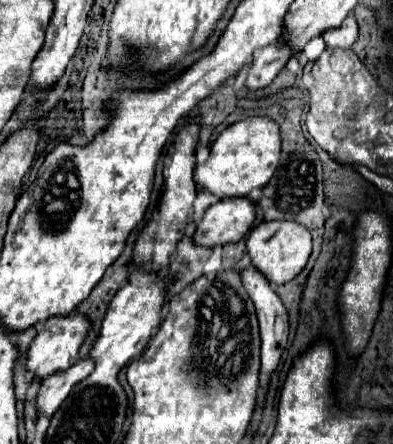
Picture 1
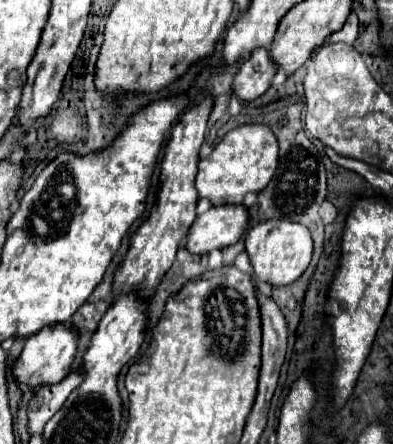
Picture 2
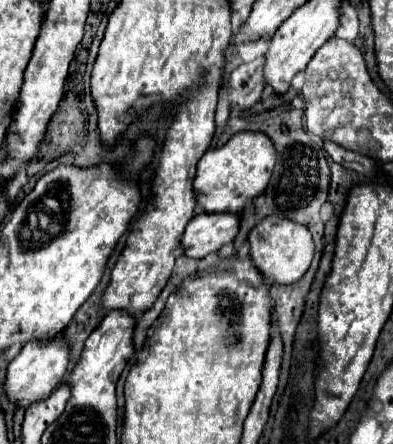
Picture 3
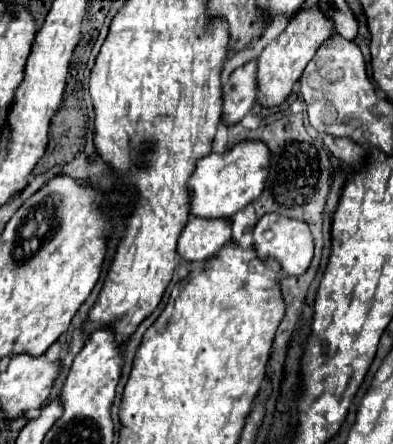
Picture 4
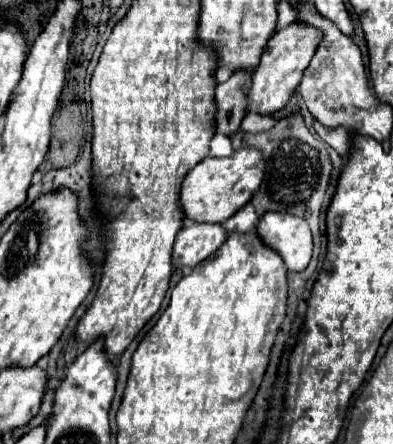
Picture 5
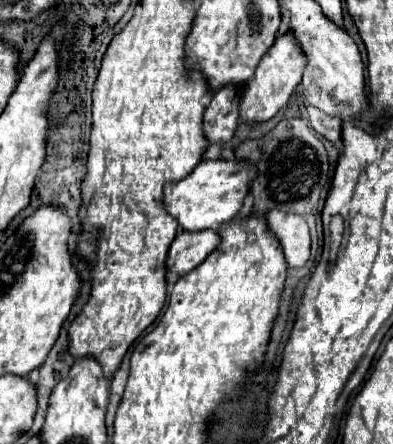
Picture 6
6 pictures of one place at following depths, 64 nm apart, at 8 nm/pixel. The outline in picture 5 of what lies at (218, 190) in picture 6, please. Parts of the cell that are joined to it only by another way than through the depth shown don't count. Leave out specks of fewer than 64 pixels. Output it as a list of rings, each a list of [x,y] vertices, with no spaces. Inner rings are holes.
[[[240,148],[228,158],[208,156],[200,164],[196,164],[182,182],[180,202],[184,214],[186,218],[192,218],[196,222],[222,224],[252,200],[256,188],[260,188],[262,184],[262,178],[264,178],[264,158],[260,156],[260,152],[256,152],[256,148]]]

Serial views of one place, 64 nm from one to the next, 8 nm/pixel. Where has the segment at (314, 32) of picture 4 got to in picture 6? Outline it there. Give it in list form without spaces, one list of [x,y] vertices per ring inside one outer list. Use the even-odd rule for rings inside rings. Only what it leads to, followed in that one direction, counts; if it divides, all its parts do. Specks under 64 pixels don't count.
[[[288,30],[286,34],[278,36],[272,44],[272,48],[266,52],[266,56],[260,60],[252,80],[246,84],[244,92],[242,92],[242,102],[240,102],[240,116],[246,118],[246,116],[252,116],[256,118],[258,122],[262,120],[270,120],[278,110],[282,110],[290,96],[294,94],[296,86],[300,84],[300,78],[302,78],[302,72],[306,68],[306,56],[304,56],[304,50],[300,48],[300,42],[296,40],[294,32]]]

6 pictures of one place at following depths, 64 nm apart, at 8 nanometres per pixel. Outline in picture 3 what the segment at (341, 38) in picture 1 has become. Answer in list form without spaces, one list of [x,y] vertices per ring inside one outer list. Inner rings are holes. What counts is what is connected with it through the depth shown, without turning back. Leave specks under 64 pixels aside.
[[[344,2],[344,10],[340,16],[340,28],[336,32],[336,38],[342,38],[346,42],[354,42],[356,36],[358,36],[358,14],[348,2]]]

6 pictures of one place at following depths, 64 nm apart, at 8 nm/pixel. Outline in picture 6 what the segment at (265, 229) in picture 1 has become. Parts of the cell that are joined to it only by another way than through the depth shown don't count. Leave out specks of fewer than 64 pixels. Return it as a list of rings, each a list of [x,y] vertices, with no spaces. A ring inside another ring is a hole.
[[[272,210],[266,214],[270,232],[278,238],[290,268],[302,268],[310,258],[310,230],[302,216]]]

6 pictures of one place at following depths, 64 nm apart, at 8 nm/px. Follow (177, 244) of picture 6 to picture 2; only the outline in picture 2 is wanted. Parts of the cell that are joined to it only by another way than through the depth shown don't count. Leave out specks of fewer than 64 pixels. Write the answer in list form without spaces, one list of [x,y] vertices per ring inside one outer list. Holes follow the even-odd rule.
[[[240,204],[240,208],[210,208],[206,214],[200,214],[186,238],[186,248],[192,254],[208,254],[214,248],[224,248],[230,244],[236,244],[240,240],[240,236],[248,230],[250,224],[250,216],[244,204]]]

